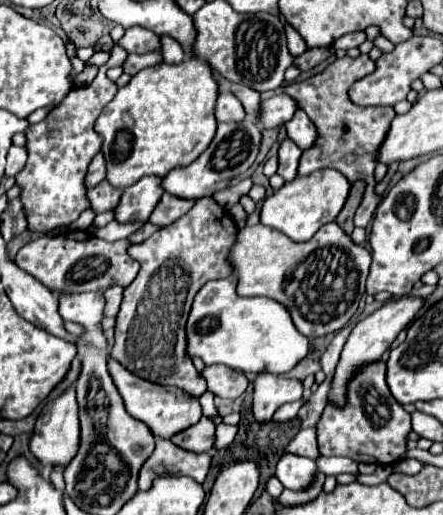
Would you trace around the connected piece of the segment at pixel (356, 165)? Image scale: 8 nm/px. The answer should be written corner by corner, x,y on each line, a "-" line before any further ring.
349,55
333,61
323,73
317,73
305,81
293,81
287,87
279,87
273,93
263,93
263,99
277,95
277,93
287,93
293,99
299,101
301,109
309,115
309,119
317,125
319,139
315,147
303,151
299,159
298,175
311,175
317,169
323,167
333,167
341,171
349,181
363,179
367,181
365,197
355,213
355,225
357,227
367,227
379,201
381,195
375,193
375,167
377,167
377,153
381,143
385,141
385,135
389,131
389,123
395,117
393,107
359,107
349,99
349,87
363,79
365,75
375,71
375,63
369,59
369,55
359,55
357,59
351,59

